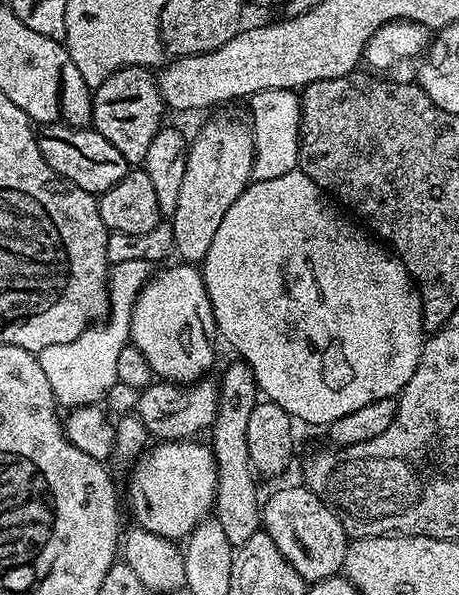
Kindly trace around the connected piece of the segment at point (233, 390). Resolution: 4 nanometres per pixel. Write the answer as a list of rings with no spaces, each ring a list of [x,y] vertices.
[[[240,358],[234,361],[226,366],[219,379],[219,406],[207,443],[217,463],[215,518],[219,526],[223,526],[223,534],[227,534],[227,542],[239,549],[249,541],[251,534],[262,531],[263,500],[257,497],[258,481],[247,454],[247,421],[251,419],[251,410],[259,403],[259,389],[249,365]]]

